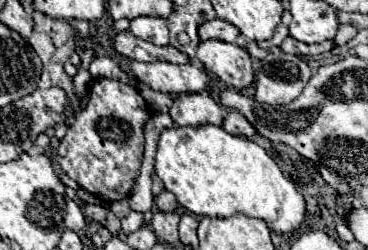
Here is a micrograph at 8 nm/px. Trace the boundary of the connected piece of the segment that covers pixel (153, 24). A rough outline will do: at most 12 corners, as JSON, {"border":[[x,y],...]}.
{"border":[[137,17],[129,31],[155,45],[169,43],[161,17]]}

